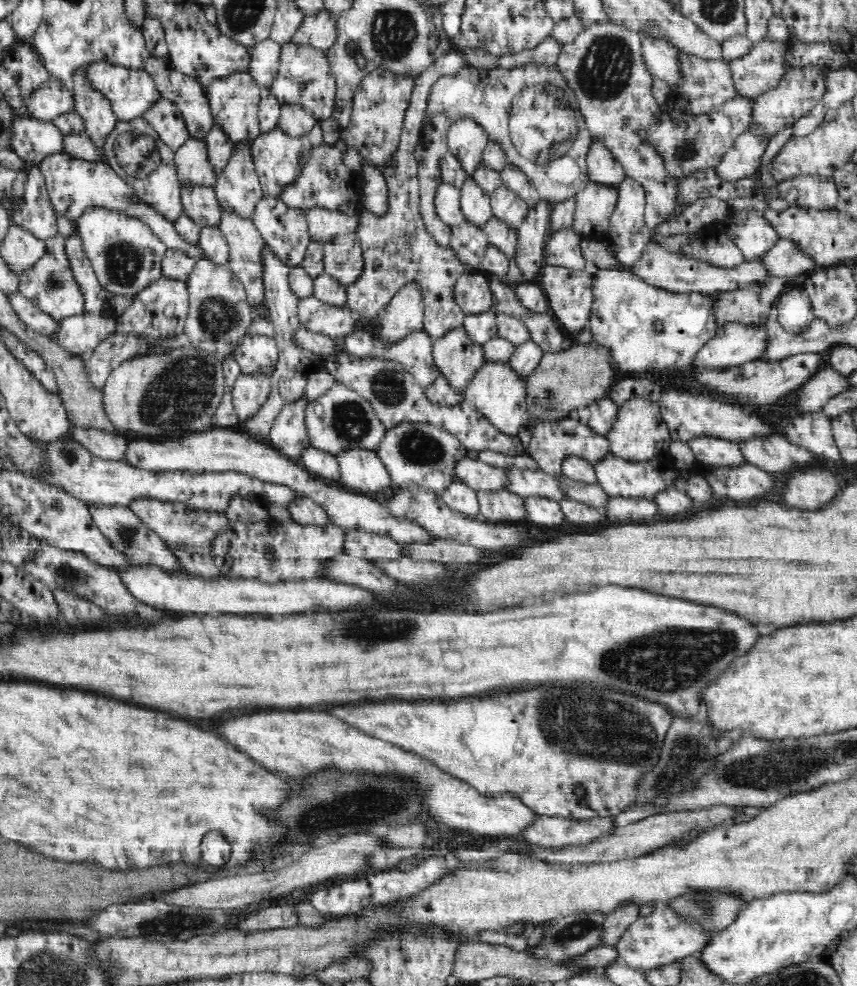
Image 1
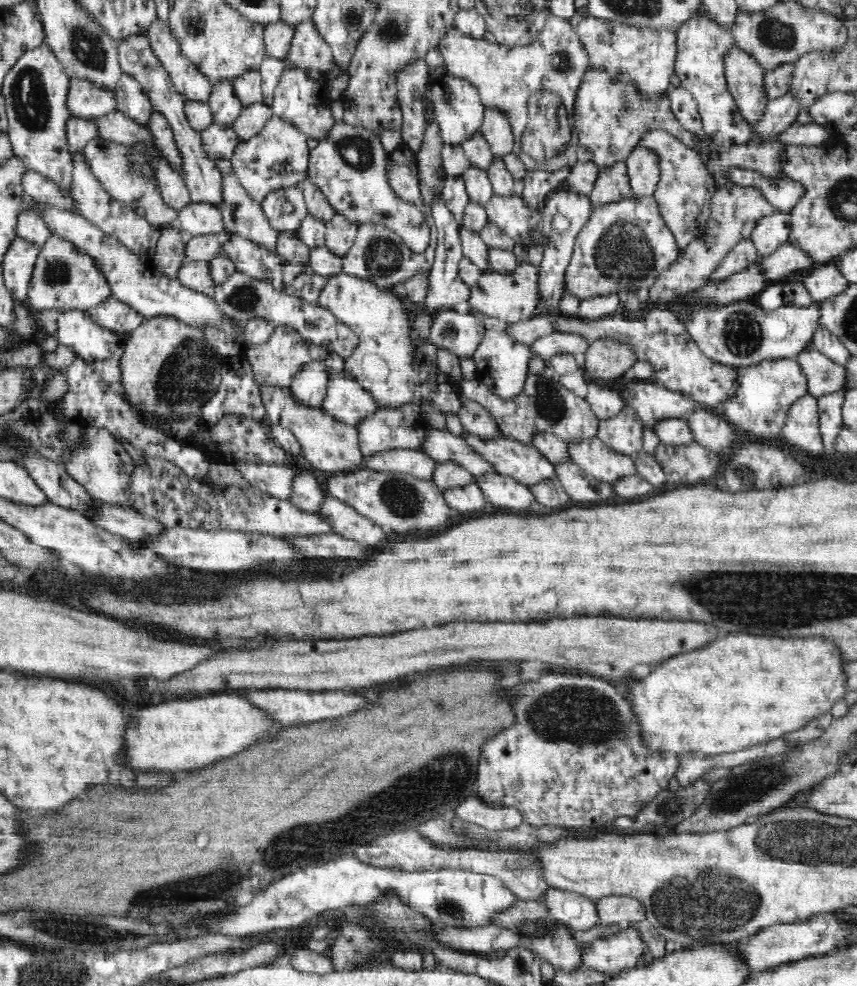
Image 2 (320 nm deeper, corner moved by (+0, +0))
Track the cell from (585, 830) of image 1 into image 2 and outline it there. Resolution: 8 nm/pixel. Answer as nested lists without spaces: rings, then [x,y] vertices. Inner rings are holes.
[[[468,798],[462,806],[456,808],[458,815],[466,821],[472,821],[493,831],[514,830],[523,823],[523,816],[514,807],[495,808],[480,798]]]

